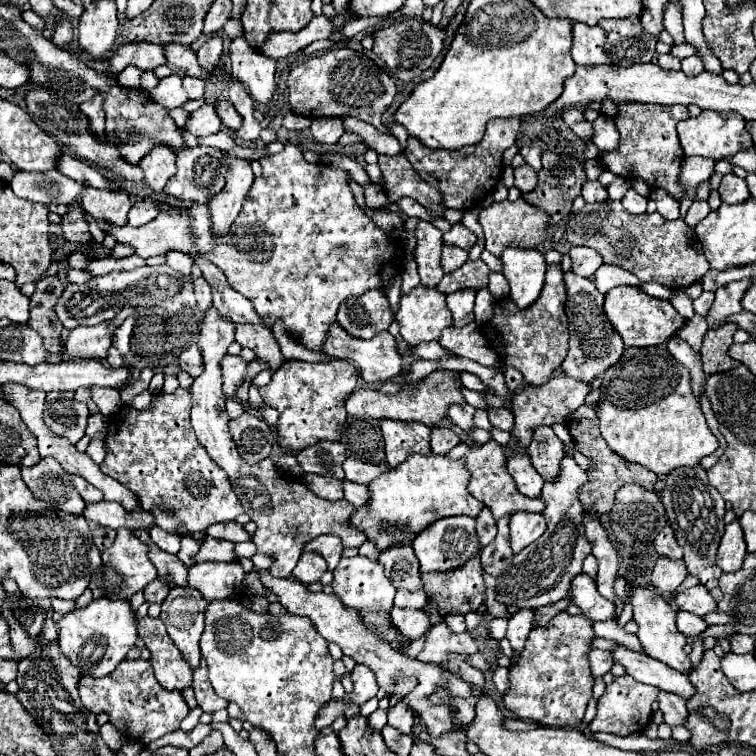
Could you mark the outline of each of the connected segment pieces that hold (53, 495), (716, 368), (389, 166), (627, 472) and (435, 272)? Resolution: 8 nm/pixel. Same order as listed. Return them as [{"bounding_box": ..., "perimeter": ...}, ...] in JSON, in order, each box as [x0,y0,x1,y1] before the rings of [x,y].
[{"bounding_box":[21,458,83,516],"perimeter":[[[41,458],[31,468],[21,466],[21,474],[23,482],[35,494],[35,498],[43,500],[47,506],[53,508],[59,504],[61,512],[75,516],[83,514],[83,498],[79,496],[79,492],[75,492],[75,486],[71,484],[71,480],[67,480],[67,472],[63,472],[63,468],[55,460]]]},{"bounding_box":[701,324,739,376],"perimeter":[[[723,324],[719,328],[711,328],[705,334],[703,346],[701,346],[701,362],[703,362],[703,372],[707,376],[727,372],[739,366],[739,362],[727,356],[727,350],[733,344],[735,332],[737,332],[737,324]]]},{"bounding_box":[377,154,447,218],"perimeter":[[[405,154],[399,156],[379,156],[377,160],[383,180],[385,180],[385,194],[387,200],[393,204],[399,198],[413,198],[421,206],[429,210],[433,218],[443,218],[447,206],[443,204],[443,194],[437,188],[431,188],[419,174],[411,168]]]},{"bounding_box":[565,404,657,516],"perimeter":[[[597,404],[579,406],[575,412],[571,412],[571,416],[567,416],[565,428],[569,430],[571,440],[573,440],[573,448],[567,450],[567,456],[573,456],[573,450],[577,450],[583,456],[587,456],[589,464],[591,464],[585,470],[587,472],[587,484],[583,484],[583,492],[579,492],[579,500],[583,500],[585,510],[593,510],[601,516],[601,514],[607,514],[611,510],[615,492],[623,484],[639,484],[647,490],[653,490],[653,484],[657,482],[657,474],[647,472],[647,468],[639,468],[639,464],[631,464],[631,462],[623,460],[621,456],[615,456],[615,452],[611,452],[611,448],[607,448],[607,442],[603,440],[603,436],[599,432],[597,410],[599,410]]]},{"bounding_box":[415,220,445,288],"perimeter":[[[419,220],[415,234],[417,234],[415,262],[419,266],[421,284],[433,288],[445,274],[441,268],[441,232],[431,222]]]}]

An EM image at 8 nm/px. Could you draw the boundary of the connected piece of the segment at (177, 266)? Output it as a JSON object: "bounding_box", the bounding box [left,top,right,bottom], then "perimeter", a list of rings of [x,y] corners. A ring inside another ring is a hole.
{"bounding_box":[165,252,193,276],"perimeter":[[[167,252],[165,258],[167,258],[167,266],[171,266],[175,272],[183,276],[191,276],[193,260],[189,256],[183,256],[183,252]]]}

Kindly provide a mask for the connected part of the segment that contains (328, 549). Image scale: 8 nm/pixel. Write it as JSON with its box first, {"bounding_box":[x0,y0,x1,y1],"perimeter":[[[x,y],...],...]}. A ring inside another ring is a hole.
{"bounding_box":[305,534,343,570],"perimeter":[[[323,534],[323,536],[317,536],[313,538],[309,544],[305,544],[305,550],[315,550],[319,552],[327,564],[329,564],[329,570],[335,570],[339,560],[341,560],[341,552],[343,552],[343,546],[341,546],[341,540],[333,534]]]}

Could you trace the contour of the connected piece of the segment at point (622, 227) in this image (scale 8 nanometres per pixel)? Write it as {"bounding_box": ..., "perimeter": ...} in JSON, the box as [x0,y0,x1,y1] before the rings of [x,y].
{"bounding_box":[565,200,709,290],"perimeter":[[[617,200],[585,204],[581,212],[571,212],[565,220],[565,238],[571,246],[593,248],[603,256],[605,264],[615,264],[643,282],[659,282],[671,290],[691,286],[709,270],[693,228],[689,228],[681,218],[669,222],[659,212],[635,216]]]}

